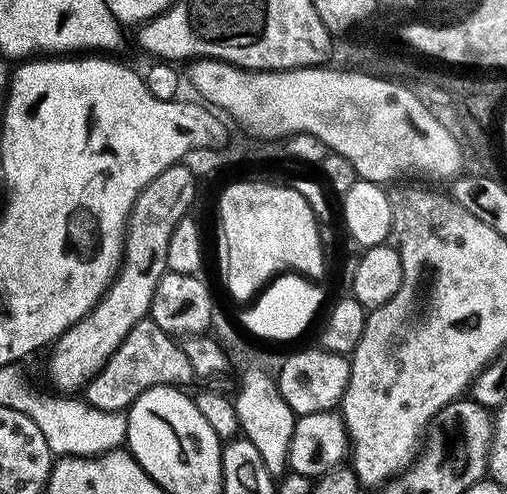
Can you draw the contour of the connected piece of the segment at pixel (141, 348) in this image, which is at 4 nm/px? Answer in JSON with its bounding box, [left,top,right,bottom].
[85,317,195,412]

